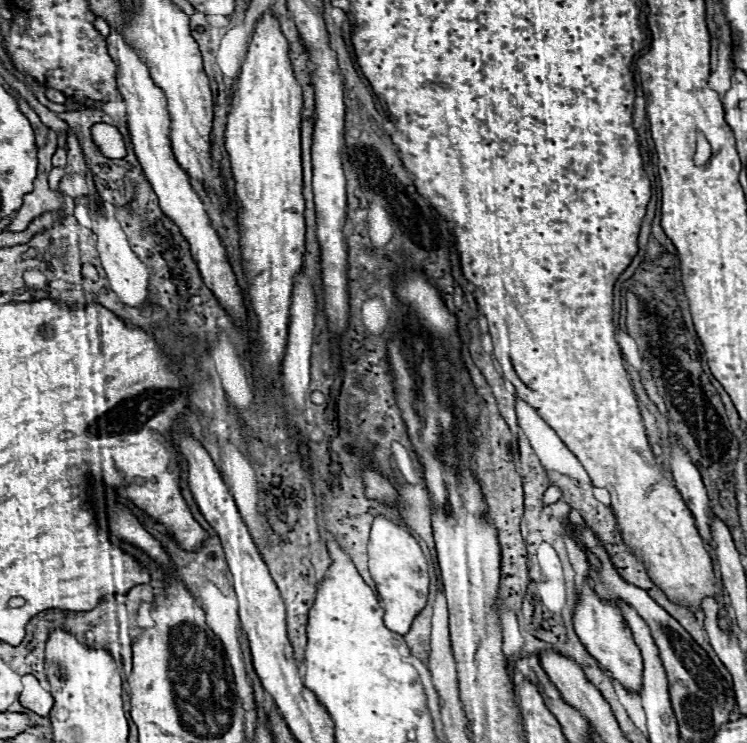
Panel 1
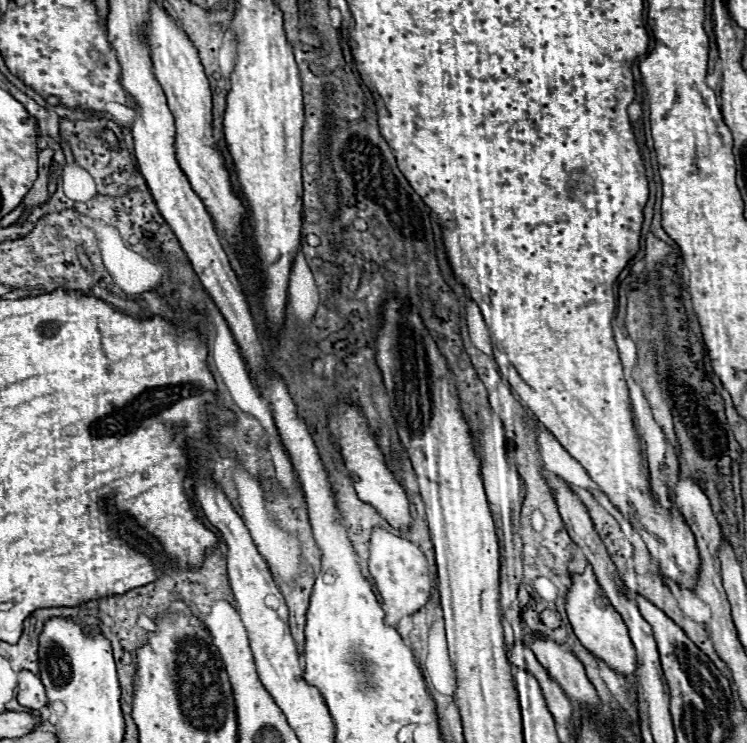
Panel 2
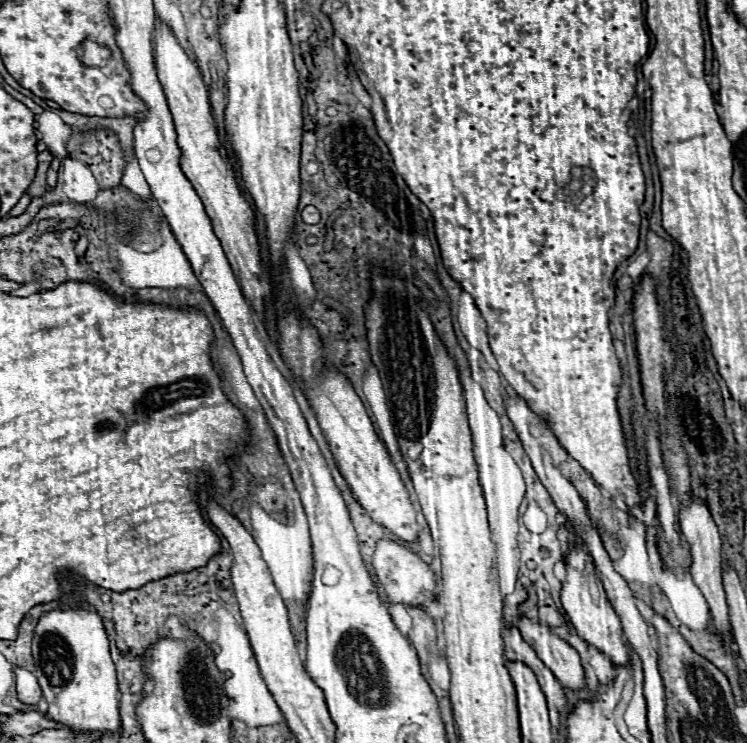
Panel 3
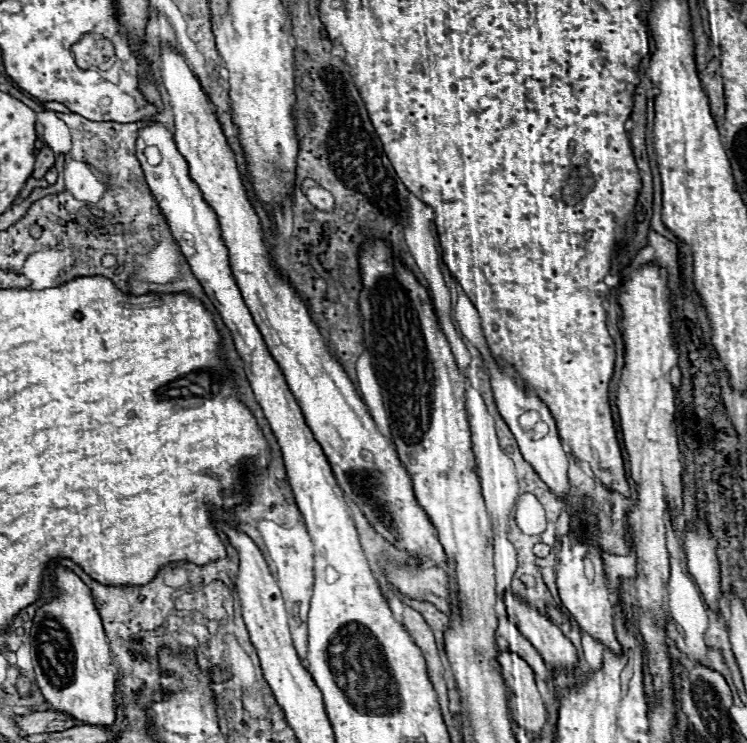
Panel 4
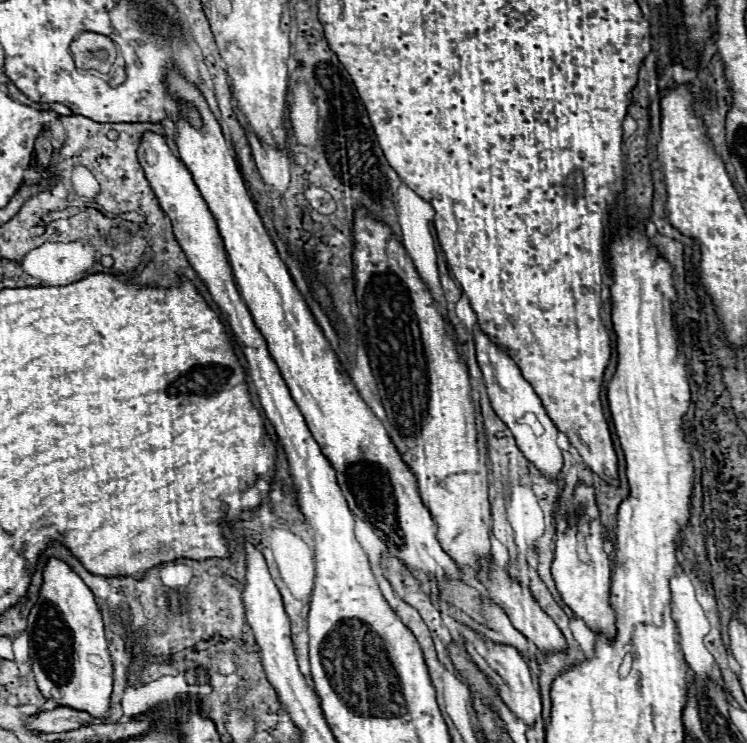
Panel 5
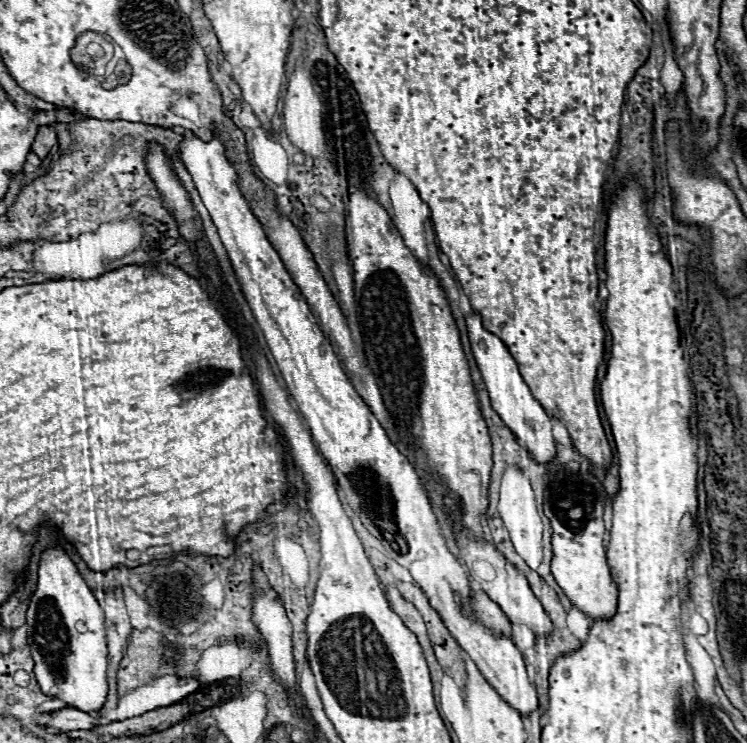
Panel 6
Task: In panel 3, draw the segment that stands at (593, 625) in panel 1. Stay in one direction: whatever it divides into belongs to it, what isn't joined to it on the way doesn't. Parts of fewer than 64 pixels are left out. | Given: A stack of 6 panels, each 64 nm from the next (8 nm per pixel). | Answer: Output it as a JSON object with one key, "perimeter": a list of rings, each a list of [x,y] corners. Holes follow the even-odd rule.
{"perimeter":[[[576,544],[566,556],[566,582],[562,586],[560,598],[562,598],[562,606],[564,606],[572,626],[576,628],[578,636],[584,642],[588,642],[590,646],[600,650],[616,666],[628,666],[630,664],[632,650],[628,648],[628,642],[624,640],[620,618],[616,616],[614,608],[610,606],[610,602],[606,598],[606,592],[598,580],[596,570],[594,570],[592,558],[586,554],[586,550],[580,544]]]}

